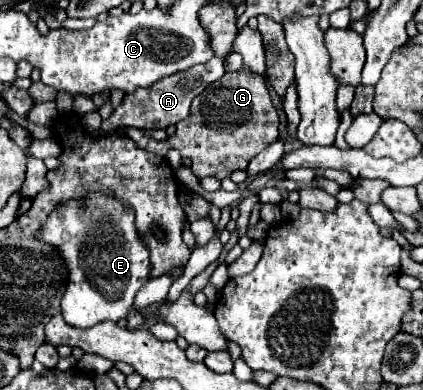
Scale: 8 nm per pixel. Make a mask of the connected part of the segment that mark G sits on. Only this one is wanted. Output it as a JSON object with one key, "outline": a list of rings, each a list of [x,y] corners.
{"outline":[[[243,68],[239,72],[225,72],[221,80],[209,84],[203,94],[193,100],[189,118],[177,124],[177,132],[169,140],[157,142],[135,128],[127,128],[127,136],[135,140],[139,148],[159,156],[165,156],[171,148],[179,150],[183,158],[191,158],[193,172],[199,180],[205,176],[223,180],[235,170],[245,170],[253,156],[279,138],[279,118],[263,76]]]}

